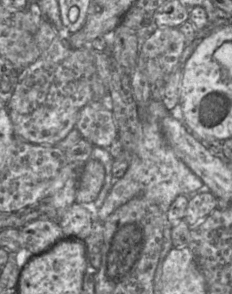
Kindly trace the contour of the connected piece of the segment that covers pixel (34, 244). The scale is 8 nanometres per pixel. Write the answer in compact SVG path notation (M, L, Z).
M41 217L19 230L20 247L33 255L39 254L63 234L58 220Z

